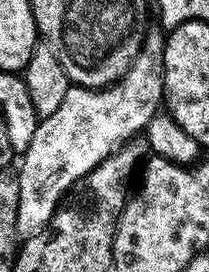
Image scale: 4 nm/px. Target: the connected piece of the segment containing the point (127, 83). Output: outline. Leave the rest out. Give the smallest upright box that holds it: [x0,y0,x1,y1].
[16,28,166,239]

